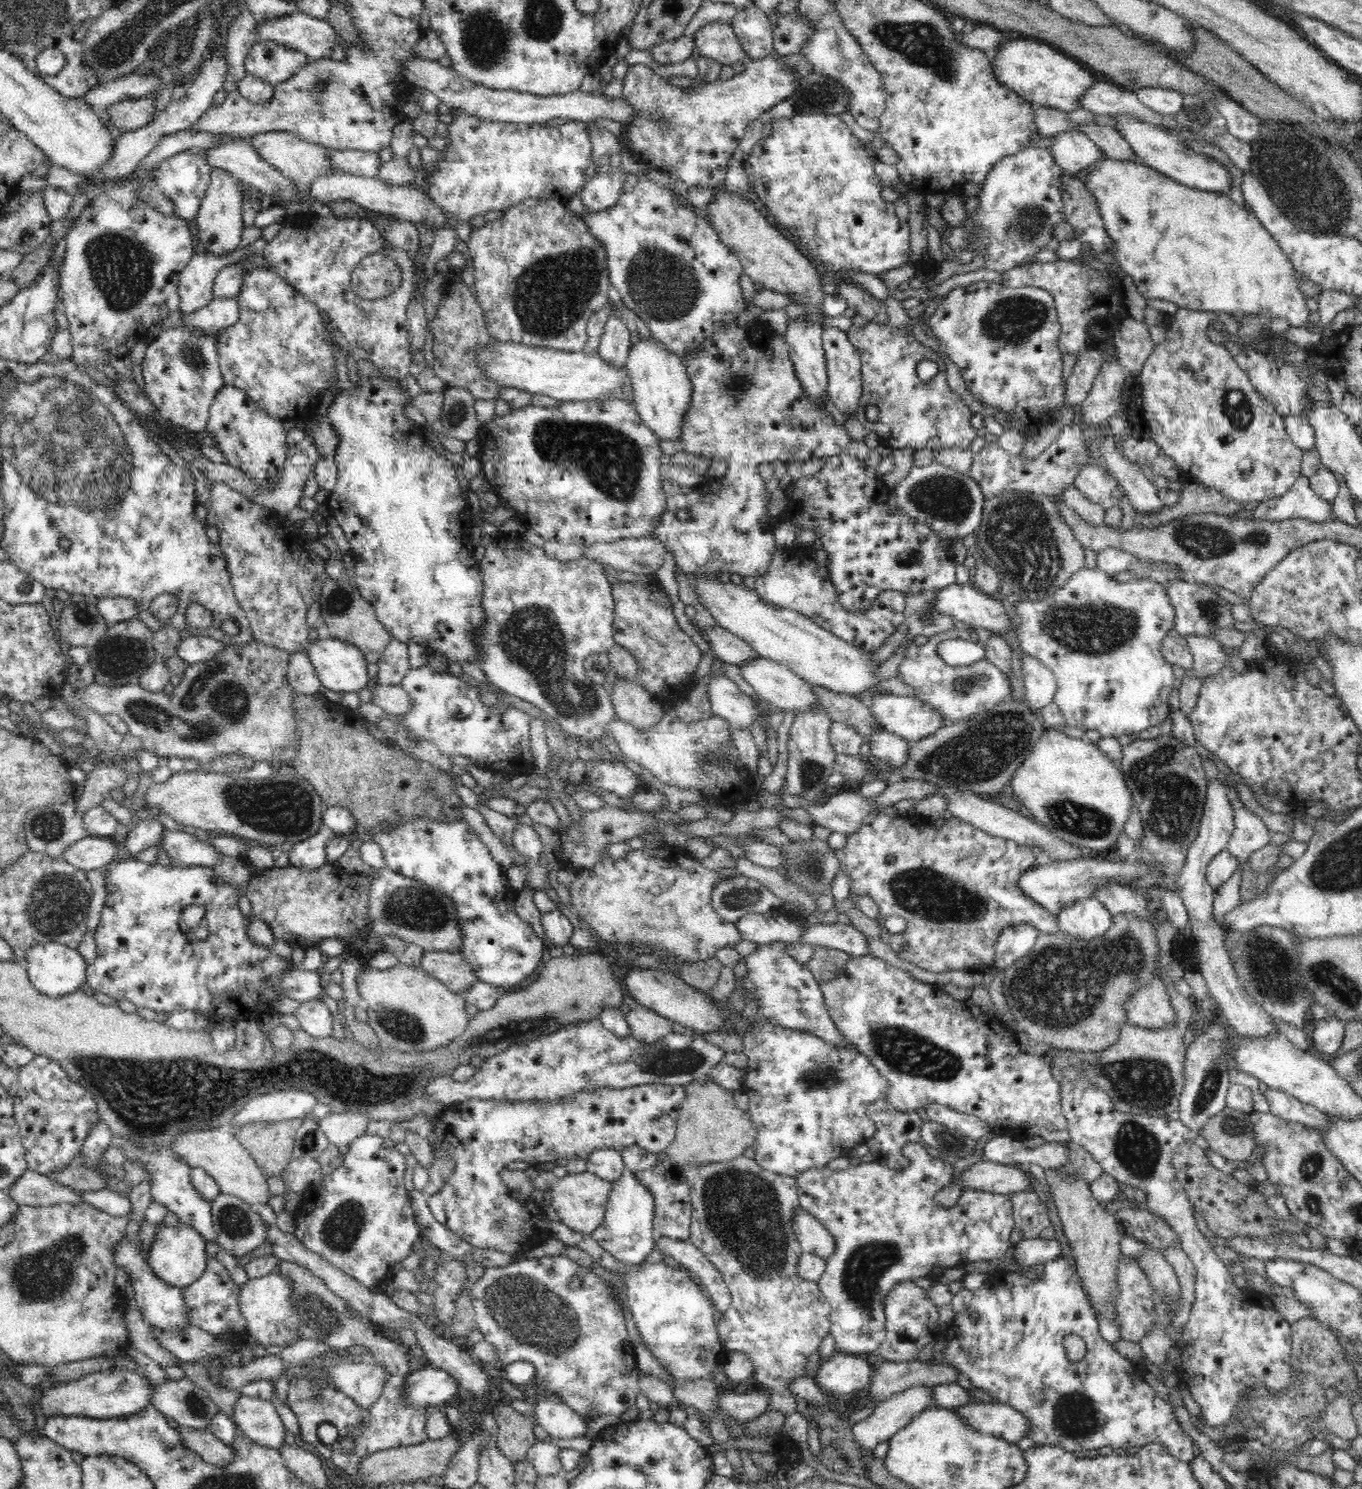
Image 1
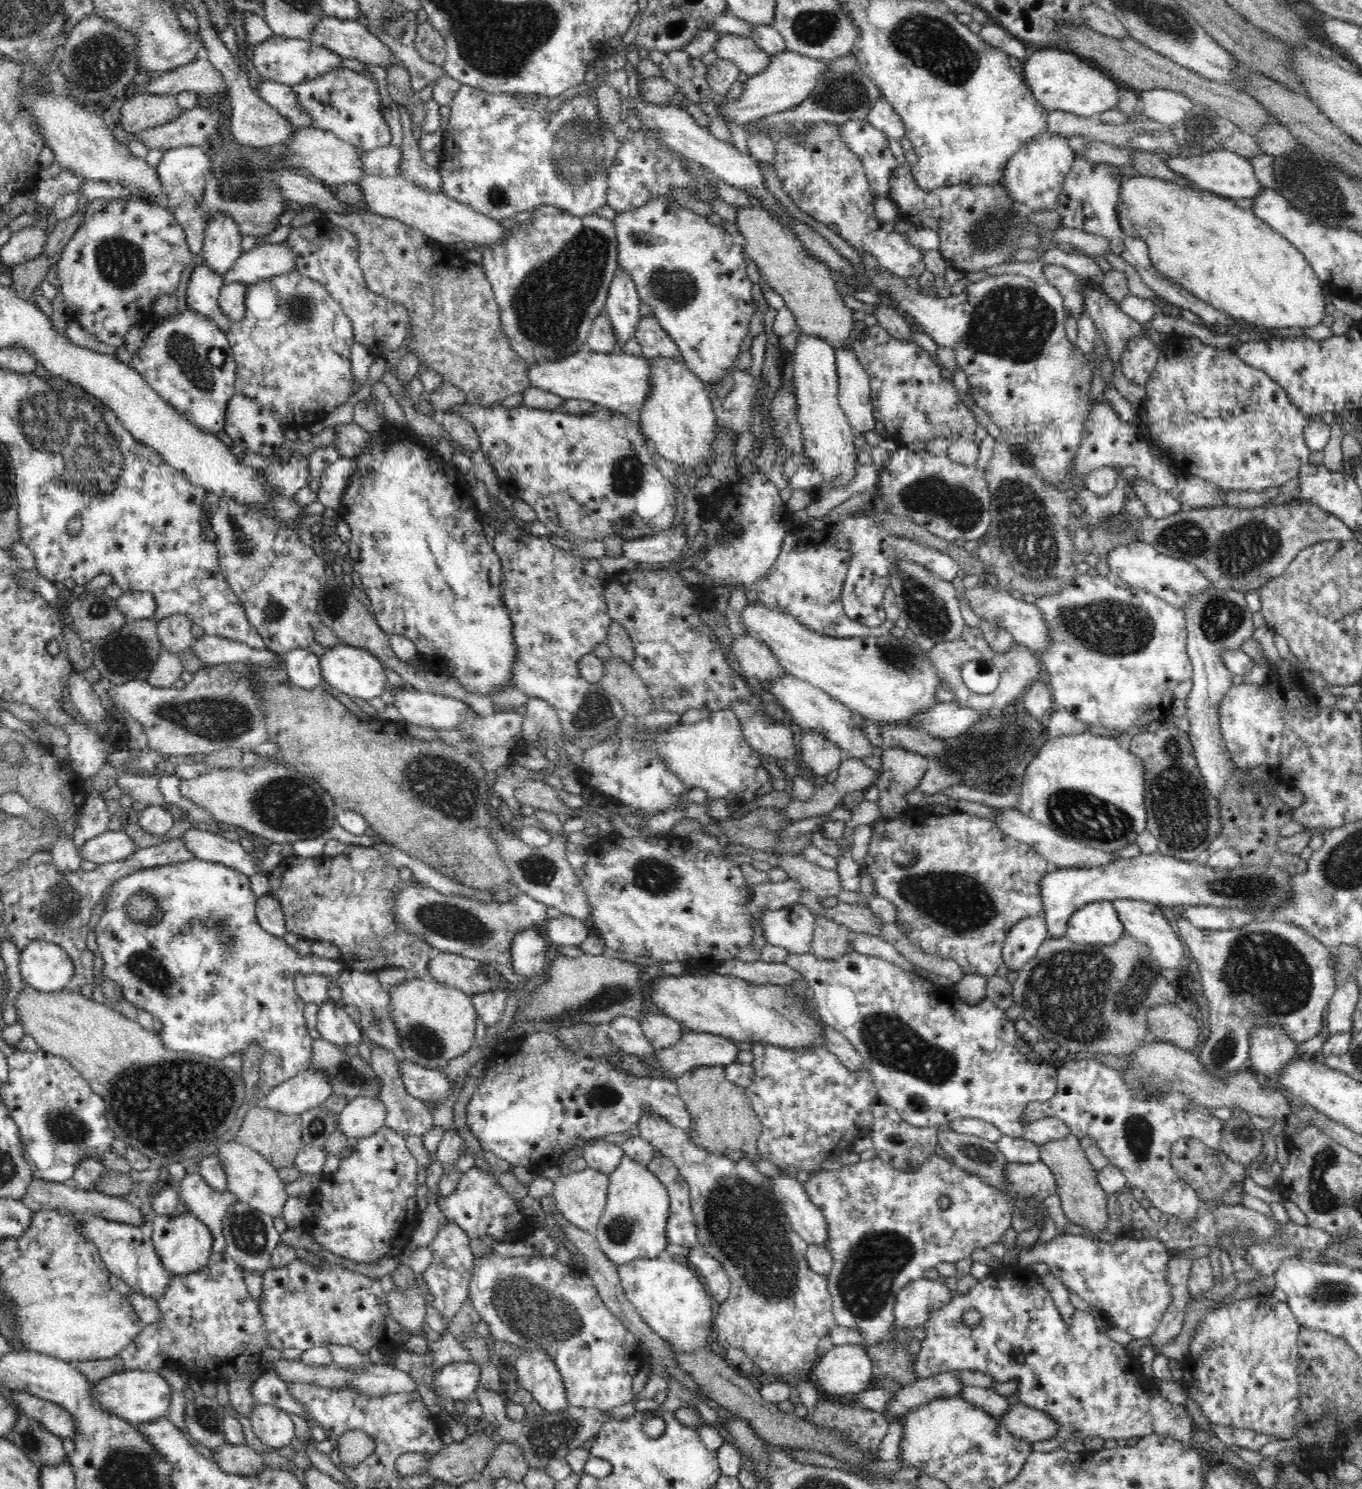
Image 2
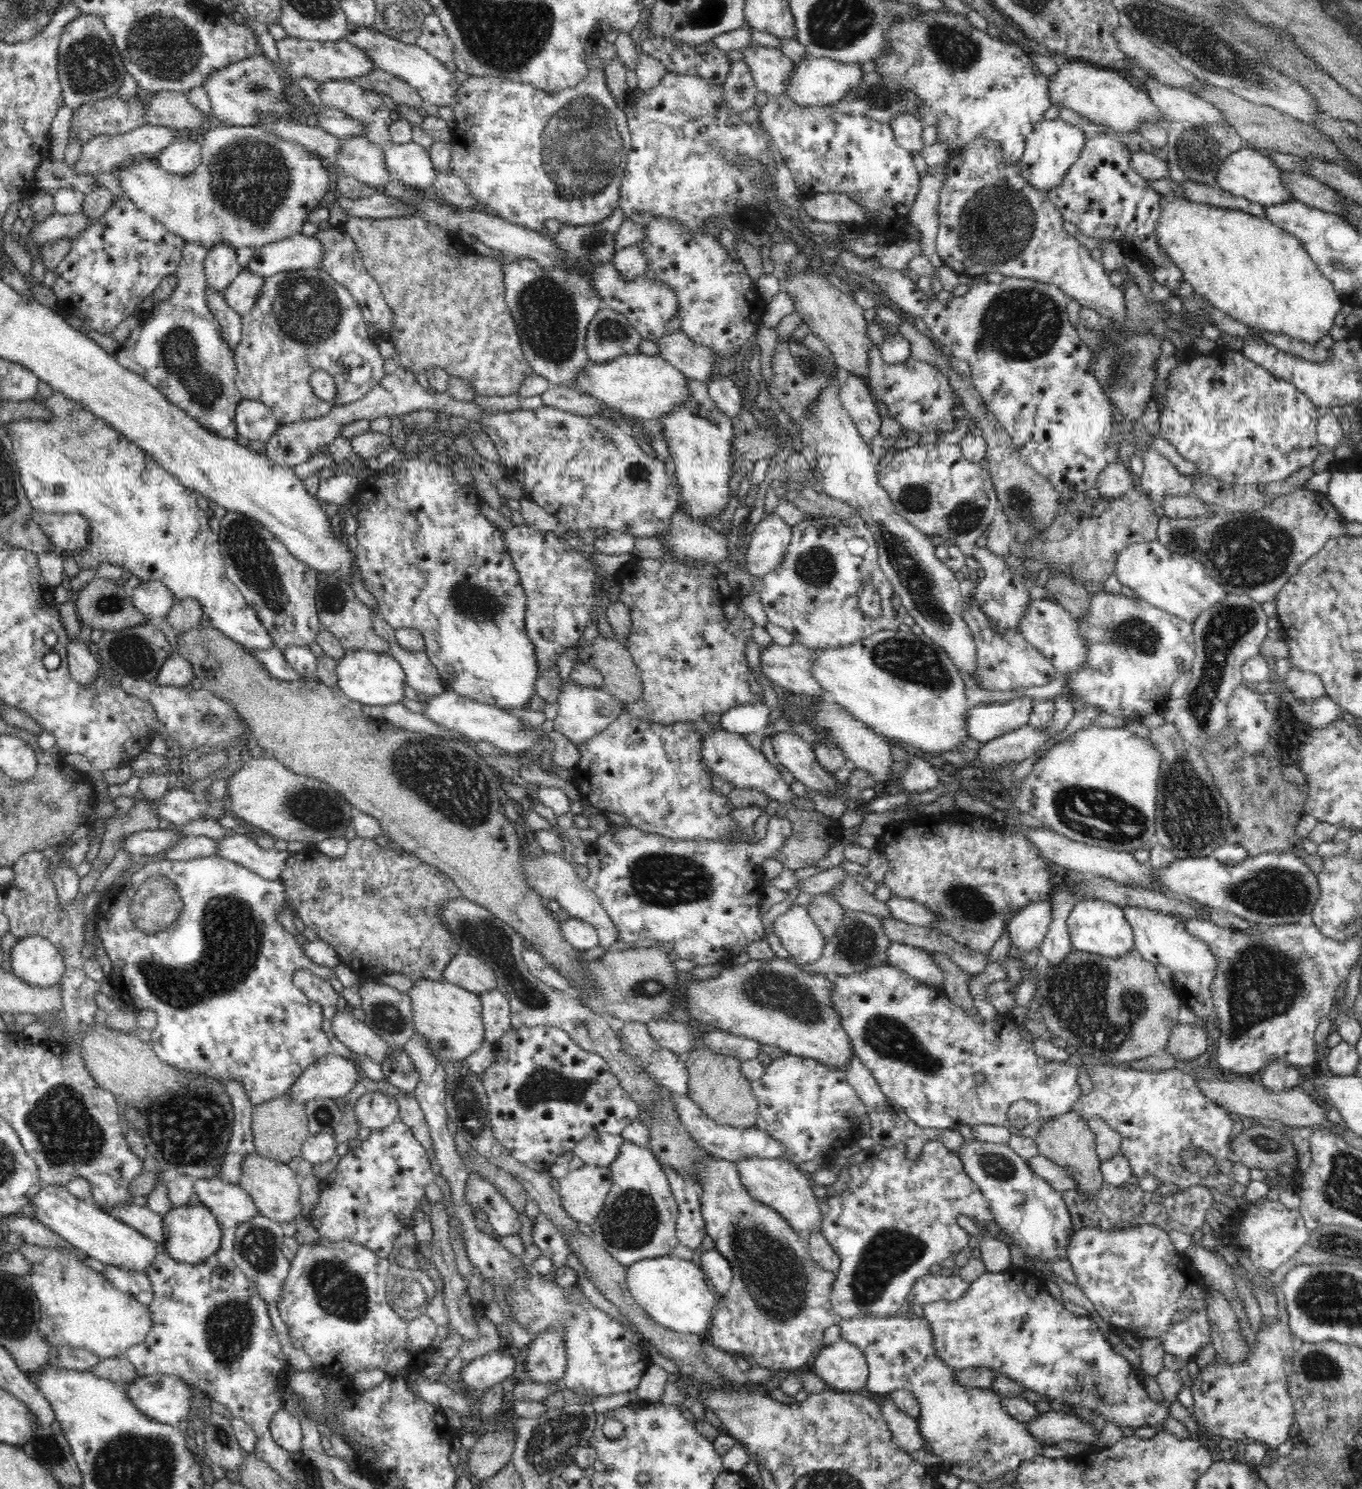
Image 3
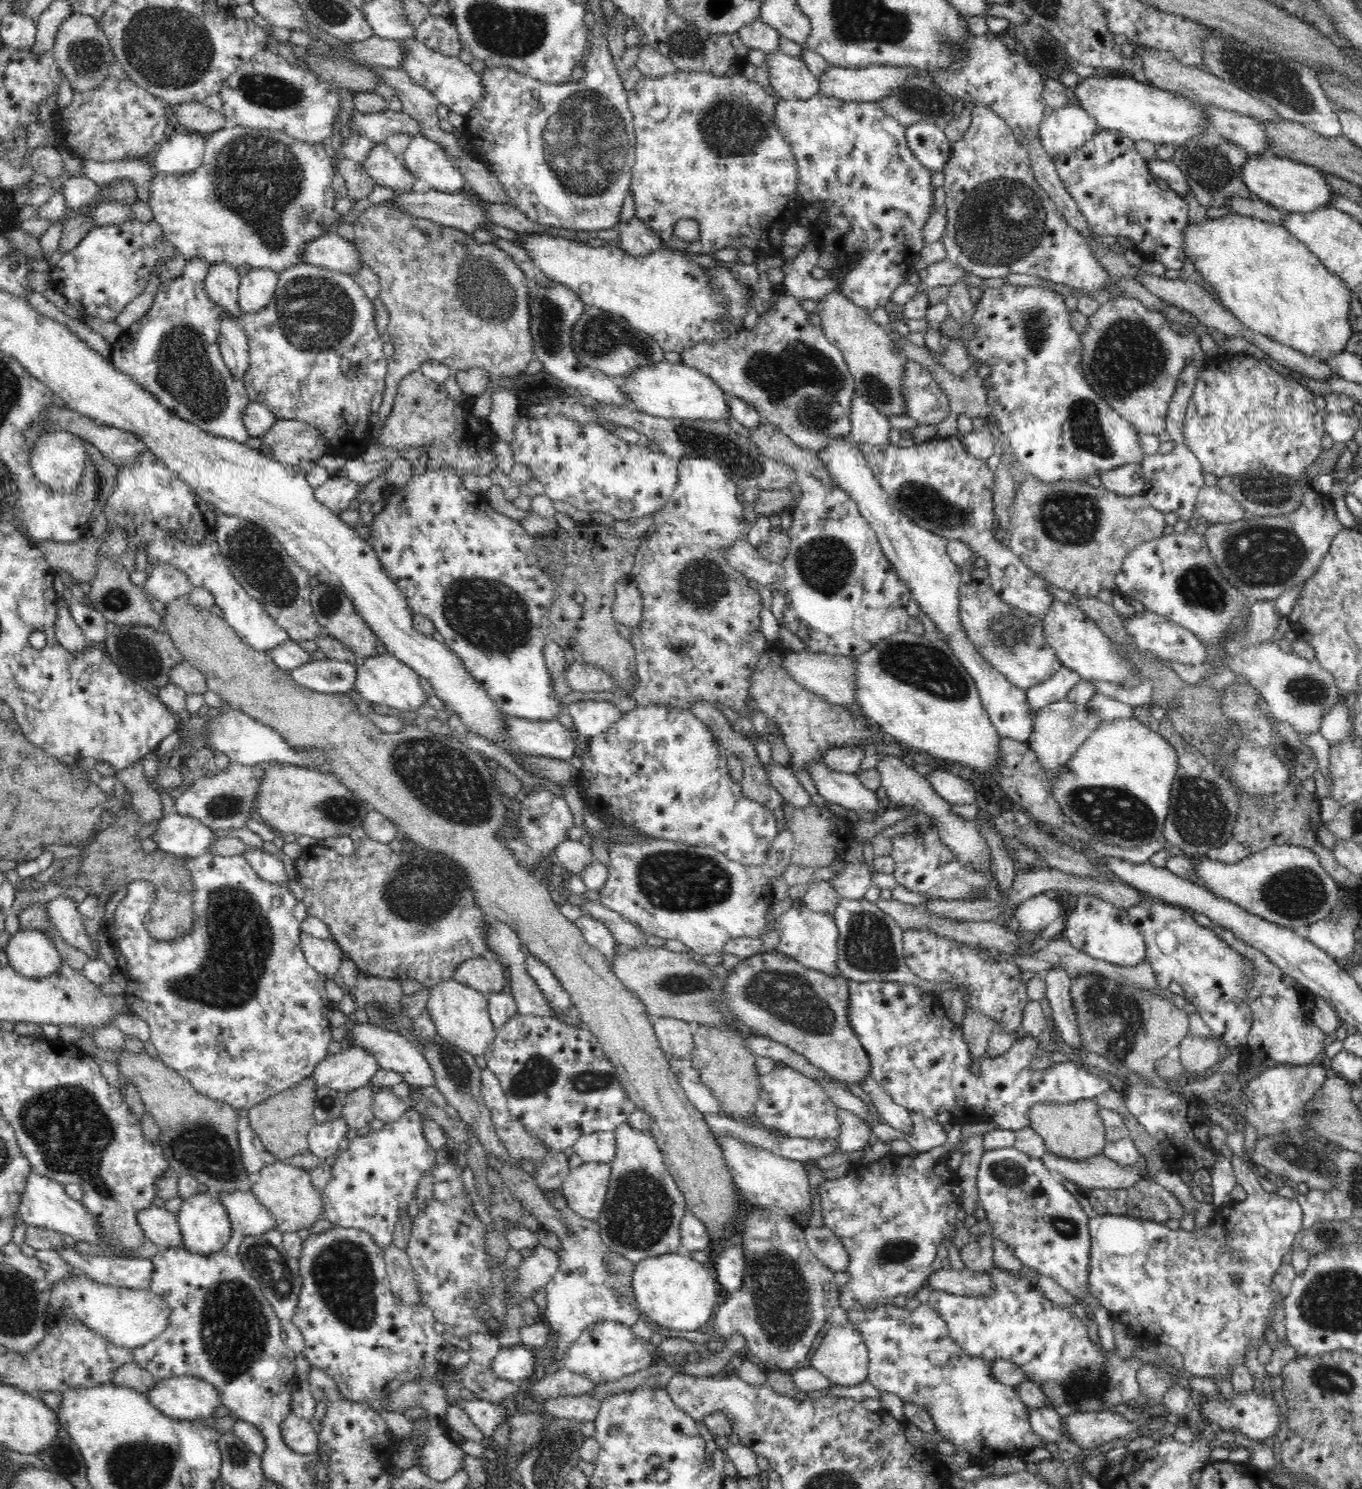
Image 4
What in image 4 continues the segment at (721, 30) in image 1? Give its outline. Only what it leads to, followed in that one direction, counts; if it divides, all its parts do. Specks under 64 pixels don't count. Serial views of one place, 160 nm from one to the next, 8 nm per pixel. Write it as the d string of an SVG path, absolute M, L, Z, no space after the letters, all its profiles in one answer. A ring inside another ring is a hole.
M782 52L765 55L770 86L782 99L806 100L819 94L820 81L808 69L801 57Z

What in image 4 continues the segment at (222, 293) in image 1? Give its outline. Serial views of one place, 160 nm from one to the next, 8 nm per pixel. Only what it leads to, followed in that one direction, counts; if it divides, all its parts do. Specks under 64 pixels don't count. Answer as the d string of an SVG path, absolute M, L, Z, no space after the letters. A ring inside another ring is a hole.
M336 232L324 233L307 242L301 252L301 262L344 274L353 273L360 265L366 265L358 245L342 239Z

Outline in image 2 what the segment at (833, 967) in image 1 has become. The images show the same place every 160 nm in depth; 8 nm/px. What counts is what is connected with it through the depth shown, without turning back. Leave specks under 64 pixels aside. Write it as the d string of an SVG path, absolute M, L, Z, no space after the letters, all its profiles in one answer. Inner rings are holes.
M818 914L809 953L822 960L841 958L850 951L850 932L847 926Z

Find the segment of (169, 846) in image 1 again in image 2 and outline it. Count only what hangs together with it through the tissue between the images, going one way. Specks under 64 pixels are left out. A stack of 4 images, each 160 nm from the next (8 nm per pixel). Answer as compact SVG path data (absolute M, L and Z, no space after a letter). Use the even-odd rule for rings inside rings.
M193 828L182 834L181 839L194 859L218 862L249 877L258 873L252 852L246 851L240 841L230 841L217 833Z

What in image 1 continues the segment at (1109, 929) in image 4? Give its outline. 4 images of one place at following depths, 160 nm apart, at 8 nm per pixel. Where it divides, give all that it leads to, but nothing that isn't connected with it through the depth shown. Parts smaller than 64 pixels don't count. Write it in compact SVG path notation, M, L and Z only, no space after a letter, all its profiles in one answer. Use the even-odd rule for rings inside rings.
M1093 896L1064 907L1058 914L1058 924L1067 936L1090 940L1104 934L1109 928L1111 912Z

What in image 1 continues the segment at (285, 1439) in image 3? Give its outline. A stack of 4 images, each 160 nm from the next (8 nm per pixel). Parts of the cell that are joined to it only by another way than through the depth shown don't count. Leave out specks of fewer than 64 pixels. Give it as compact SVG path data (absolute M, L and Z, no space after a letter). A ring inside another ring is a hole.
M241 1395L233 1410L236 1429L249 1440L274 1450L280 1450L286 1444L286 1426L271 1401Z

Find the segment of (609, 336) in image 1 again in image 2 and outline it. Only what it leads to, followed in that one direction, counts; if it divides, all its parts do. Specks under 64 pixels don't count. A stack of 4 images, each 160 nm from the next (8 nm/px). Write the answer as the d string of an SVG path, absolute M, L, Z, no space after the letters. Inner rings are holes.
M619 267L610 286L604 312L610 317L617 340L615 352L622 352L624 344L635 337L637 324L641 320L642 304L636 283Z

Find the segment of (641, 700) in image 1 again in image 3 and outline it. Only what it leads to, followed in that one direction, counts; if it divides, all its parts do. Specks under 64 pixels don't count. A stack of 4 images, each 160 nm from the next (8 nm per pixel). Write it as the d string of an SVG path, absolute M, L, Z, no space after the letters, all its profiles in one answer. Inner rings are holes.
M598 637L589 645L584 639L574 646L581 649L577 662L590 663L603 676L601 689L623 703L636 702L643 694L643 684L631 652L616 639Z

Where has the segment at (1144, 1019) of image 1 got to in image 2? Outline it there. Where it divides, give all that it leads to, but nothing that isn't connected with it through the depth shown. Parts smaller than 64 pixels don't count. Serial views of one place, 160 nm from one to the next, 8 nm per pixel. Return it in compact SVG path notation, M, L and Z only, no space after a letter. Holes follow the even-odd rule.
M1176 1004L1152 1006L1146 1014L1148 1029L1155 1039L1172 1042L1180 1049L1191 1051L1200 1038L1201 1026L1191 1015L1186 1015Z

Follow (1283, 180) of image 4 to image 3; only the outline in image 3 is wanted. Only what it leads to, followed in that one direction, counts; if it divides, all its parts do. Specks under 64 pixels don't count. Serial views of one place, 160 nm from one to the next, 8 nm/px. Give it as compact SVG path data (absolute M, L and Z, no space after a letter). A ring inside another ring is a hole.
M1248 147L1228 155L1221 162L1221 167L1215 172L1215 181L1221 189L1246 198L1250 202L1268 206L1295 199L1281 183L1283 172L1284 170L1278 168L1263 152Z

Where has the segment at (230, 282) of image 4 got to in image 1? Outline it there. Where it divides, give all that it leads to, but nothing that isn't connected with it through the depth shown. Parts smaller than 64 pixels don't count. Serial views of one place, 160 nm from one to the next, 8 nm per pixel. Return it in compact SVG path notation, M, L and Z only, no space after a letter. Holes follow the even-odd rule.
M211 168L211 179L195 218L199 240L209 253L223 256L236 250L240 244L244 223L242 221L242 185L226 169Z

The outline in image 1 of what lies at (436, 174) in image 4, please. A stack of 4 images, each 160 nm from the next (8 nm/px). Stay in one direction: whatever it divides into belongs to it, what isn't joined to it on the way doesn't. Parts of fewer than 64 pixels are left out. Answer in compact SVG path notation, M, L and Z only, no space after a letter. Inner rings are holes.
M332 149L327 156L336 172L354 176L376 177L378 167L382 163L378 153L374 152Z

